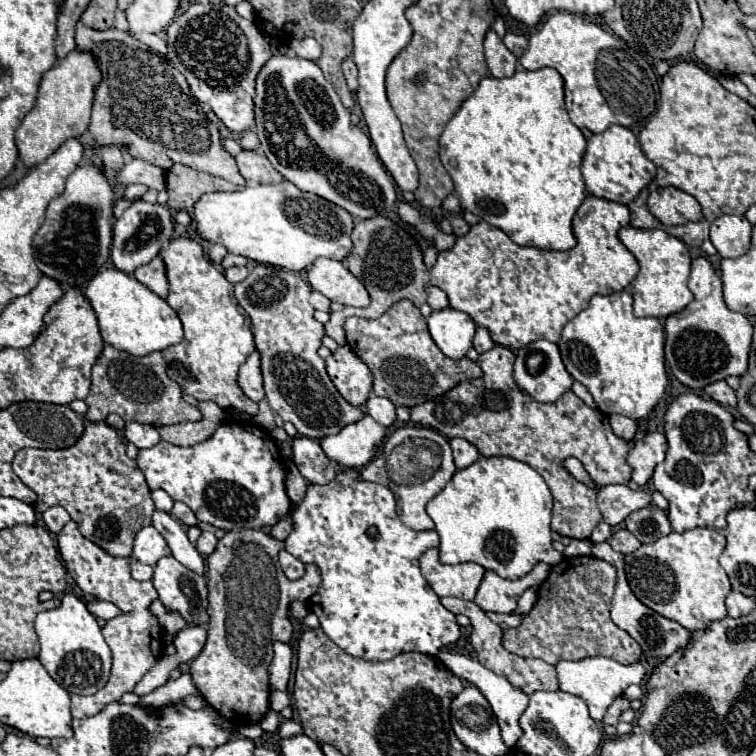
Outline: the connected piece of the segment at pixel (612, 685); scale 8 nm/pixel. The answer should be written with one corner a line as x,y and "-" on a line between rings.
594,656
594,658
584,658
584,660
576,660
576,662
568,662
568,660
562,660
558,662
556,666
558,670
558,682
560,682
560,690
562,692
568,692
568,694
574,694
574,696
580,696
586,704
588,704
588,710
590,710
590,716
600,722
608,710
608,706
624,694
624,690
630,686
630,684
640,684
644,680
644,674
646,670
642,668
642,664
620,664
612,658
604,658
604,656

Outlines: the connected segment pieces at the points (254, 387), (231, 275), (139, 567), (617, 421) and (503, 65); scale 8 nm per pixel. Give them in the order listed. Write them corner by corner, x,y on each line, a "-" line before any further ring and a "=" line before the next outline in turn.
252,352
248,360
240,366
238,372
238,386
242,392
252,400
260,402
264,398
264,386
262,386
262,374
260,374
260,356
258,352
=
242,266
242,268
228,268
228,270
224,270
224,276
226,276
228,282
236,284
236,282
242,282
248,276
248,268
246,266
=
130,558
130,568
132,568
132,578
134,580
152,580
152,574
154,574
154,568
152,566
146,566
146,564
140,564
136,558
=
612,414
610,416
610,426
612,426
614,434
624,438
624,440
630,440
638,430
638,422
628,418
628,416
622,416
622,414
=
490,30
486,34
484,50
486,50
488,70
490,70
490,74
494,78
506,78
506,76
514,74
514,70
516,70
516,56
504,46
502,38
498,38
498,34
494,30

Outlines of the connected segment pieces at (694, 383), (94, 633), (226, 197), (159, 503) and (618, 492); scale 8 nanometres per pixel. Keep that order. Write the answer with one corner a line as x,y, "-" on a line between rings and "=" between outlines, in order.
698,256
692,260
692,274
688,288
694,300
678,314
668,316
666,328
666,360
672,374
690,388
704,388
706,384
726,380
728,376
742,376
748,366
748,352
752,342
752,322
746,314
738,314
726,306
722,294
720,272
708,258
=
64,594
58,608
44,610
36,616
36,634
40,640
38,660
66,692
88,696
106,686
110,678
112,654
96,616
88,610
84,600
76,598
74,594
=
286,180
280,184
246,186
236,192
204,194
194,204
194,222
196,232
204,240
222,244
228,252
294,272
310,268
320,256
344,260
352,250
350,232
354,218
344,208
328,200
322,202
320,196
306,194
=
154,490
154,492
152,492
152,500
154,500
154,504
156,504
158,510
162,510
162,512
172,512
174,500
172,500
164,490
=
602,486
598,488
598,508
612,528
626,520
626,516
638,508
652,504
648,490
630,490
628,486

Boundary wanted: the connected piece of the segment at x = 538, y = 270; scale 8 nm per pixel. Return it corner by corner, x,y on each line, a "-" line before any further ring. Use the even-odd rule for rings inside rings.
588,194
572,220
578,244
572,250
560,252
560,250
540,250
534,246
532,248
518,246
514,240
510,240
508,234
482,220
474,224
466,236
458,238
452,250
438,254
438,260
430,270
430,284
442,288
448,294
450,306
454,310
466,312
478,326
488,328
496,344
502,344
510,350
518,350
540,338
558,342
562,328
580,310
588,306
594,294
612,294
626,290
634,280
634,274
638,274
638,260
634,258
634,254
630,254
630,250
626,250
626,246
622,246
622,240
618,238
618,230
628,224
630,224
630,210
626,204
606,202
606,198
594,198
592,194
-
496,254
504,254
504,258
510,262
506,270
502,270
496,264

